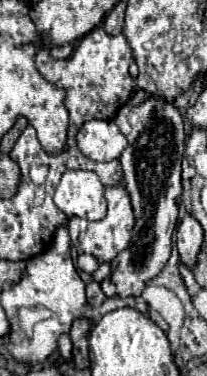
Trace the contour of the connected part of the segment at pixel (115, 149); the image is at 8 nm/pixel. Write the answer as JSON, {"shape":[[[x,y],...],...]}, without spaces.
{"shape":[[[87,121],[77,133],[79,149],[93,161],[113,161],[127,147],[127,139],[113,121]]]}

